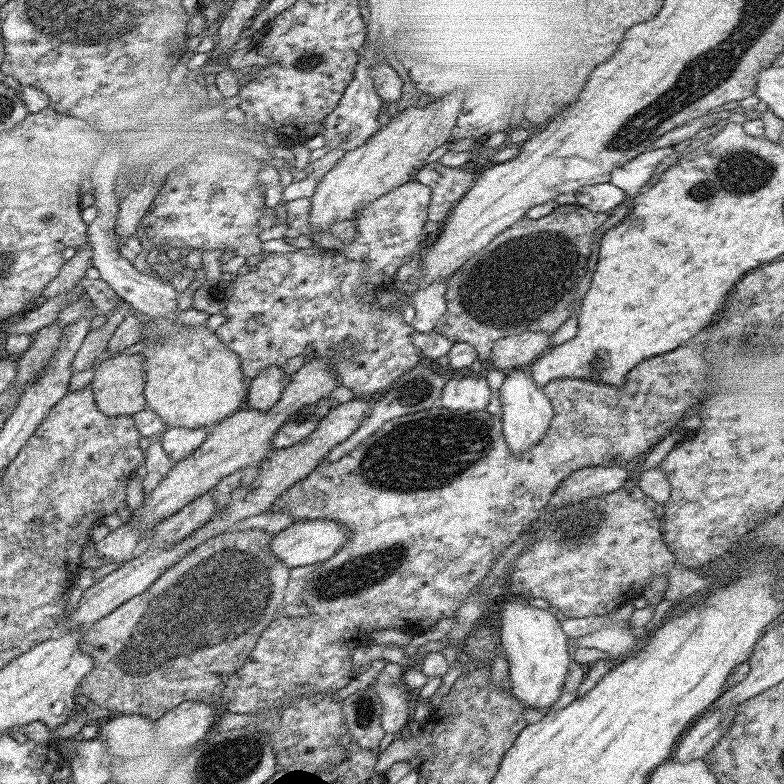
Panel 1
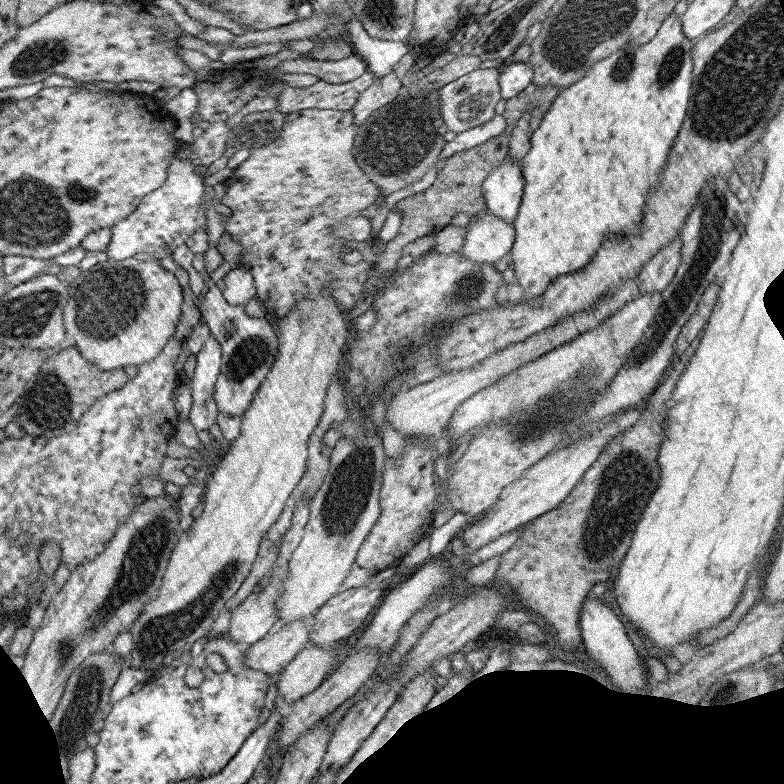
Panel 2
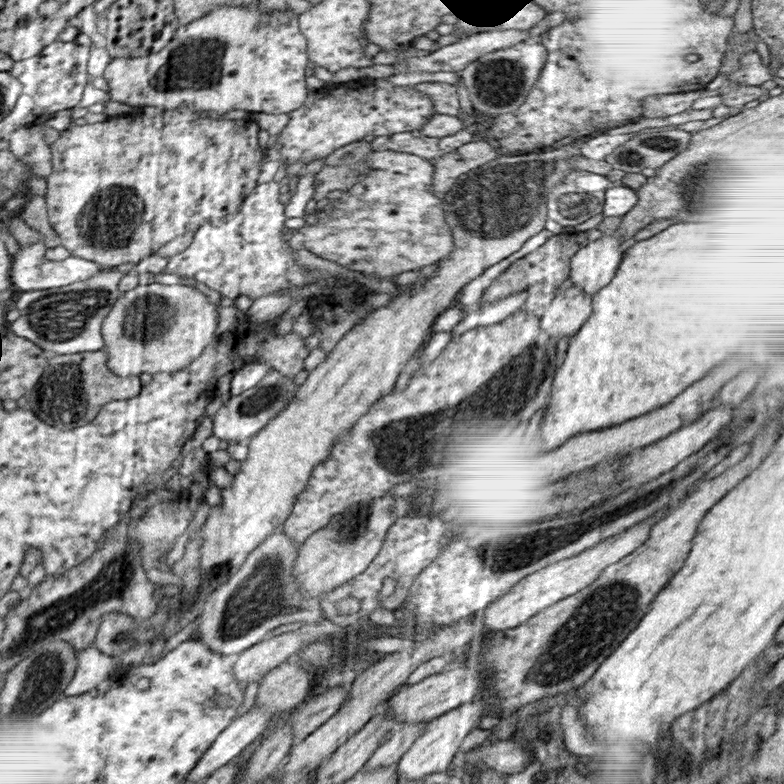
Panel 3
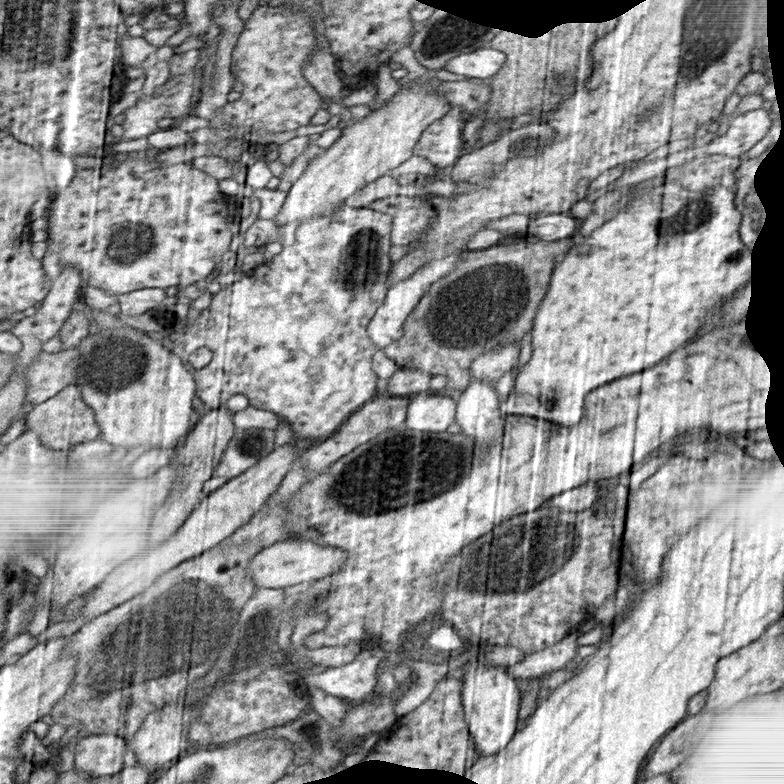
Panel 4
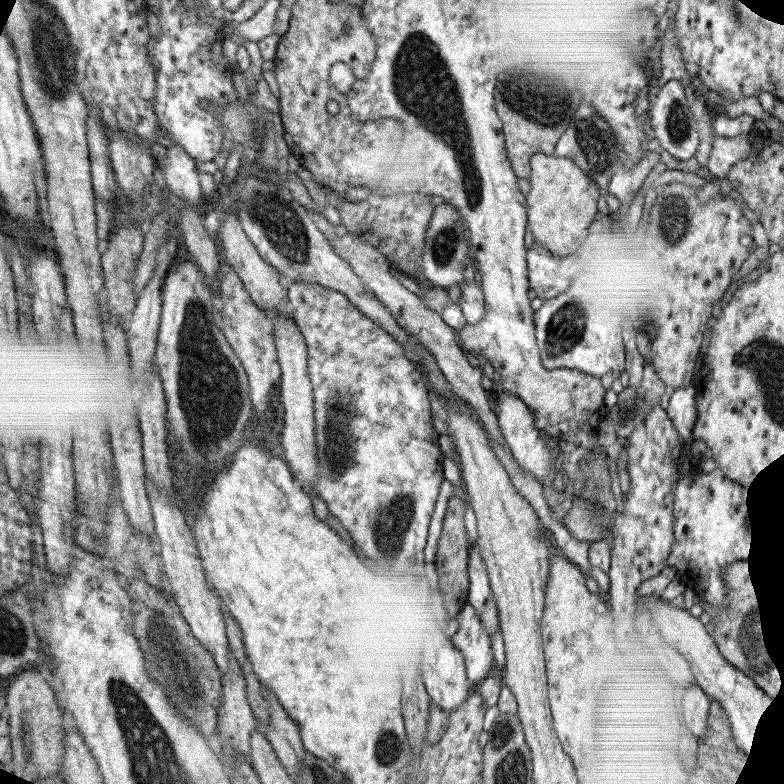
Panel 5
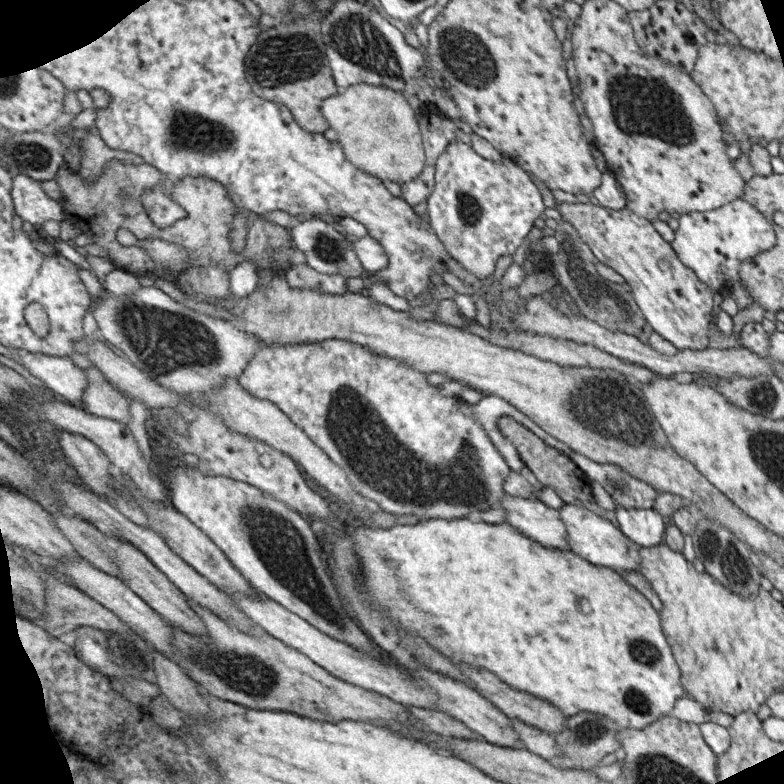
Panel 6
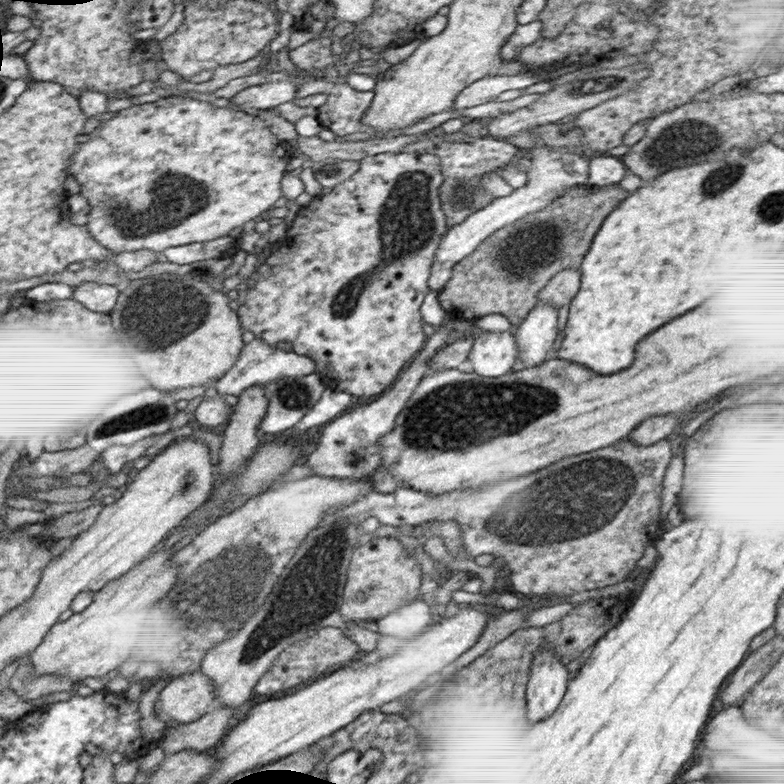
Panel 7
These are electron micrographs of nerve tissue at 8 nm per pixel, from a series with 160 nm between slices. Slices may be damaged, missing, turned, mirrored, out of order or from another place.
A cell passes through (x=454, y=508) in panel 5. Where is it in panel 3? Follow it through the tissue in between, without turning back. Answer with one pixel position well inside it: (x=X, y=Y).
(x=551, y=264)

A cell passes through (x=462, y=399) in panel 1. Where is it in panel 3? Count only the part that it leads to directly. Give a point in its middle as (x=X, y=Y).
(x=568, y=313)

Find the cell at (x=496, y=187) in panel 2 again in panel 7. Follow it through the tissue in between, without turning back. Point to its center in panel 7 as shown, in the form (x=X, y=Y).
(x=534, y=339)

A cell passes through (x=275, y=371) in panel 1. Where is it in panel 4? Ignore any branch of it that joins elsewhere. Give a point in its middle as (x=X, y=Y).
(x=204, y=447)

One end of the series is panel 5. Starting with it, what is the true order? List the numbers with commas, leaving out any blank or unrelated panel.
5, 6, 3, 2, 7, 4, 1

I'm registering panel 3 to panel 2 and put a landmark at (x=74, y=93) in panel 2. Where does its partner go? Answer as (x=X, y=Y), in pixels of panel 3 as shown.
(x=196, y=115)

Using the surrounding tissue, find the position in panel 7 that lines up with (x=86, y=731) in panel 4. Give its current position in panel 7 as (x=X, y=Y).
(x=142, y=688)

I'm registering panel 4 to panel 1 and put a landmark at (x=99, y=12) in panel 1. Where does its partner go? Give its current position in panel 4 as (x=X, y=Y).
(x=49, y=45)

